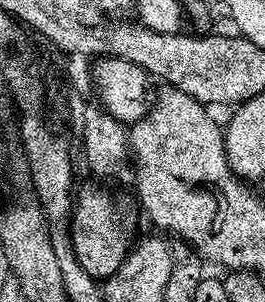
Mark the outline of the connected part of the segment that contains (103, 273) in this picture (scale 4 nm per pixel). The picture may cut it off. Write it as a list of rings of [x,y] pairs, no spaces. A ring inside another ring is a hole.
[[[97,184],[76,189],[71,213],[73,253],[79,266],[98,282],[104,282],[113,276],[134,247],[133,235],[137,232],[139,208],[134,197],[130,193],[129,196],[125,192],[112,192],[109,188],[100,188]]]

